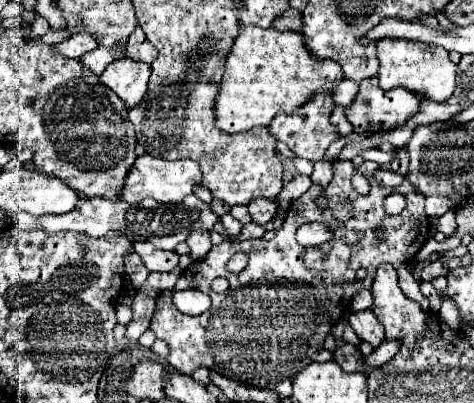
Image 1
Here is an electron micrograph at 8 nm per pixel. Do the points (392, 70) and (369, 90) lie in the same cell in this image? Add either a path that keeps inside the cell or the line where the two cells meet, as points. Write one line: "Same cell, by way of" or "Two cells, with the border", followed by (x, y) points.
Two cells, with the border (377, 77), (382, 90), (391, 90), (396, 89), (398, 86), (403, 86), (405, 89), (417, 91), (418, 94), (426, 96)

